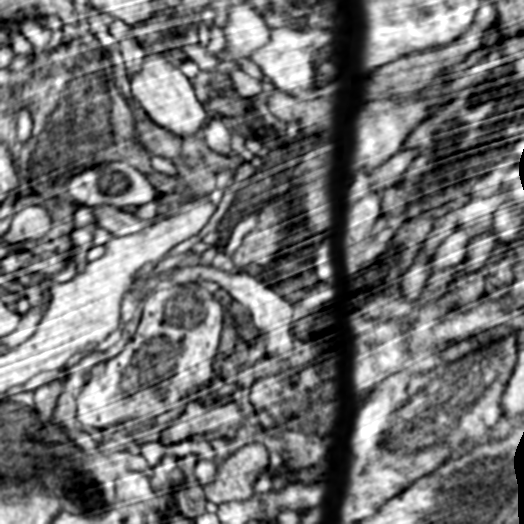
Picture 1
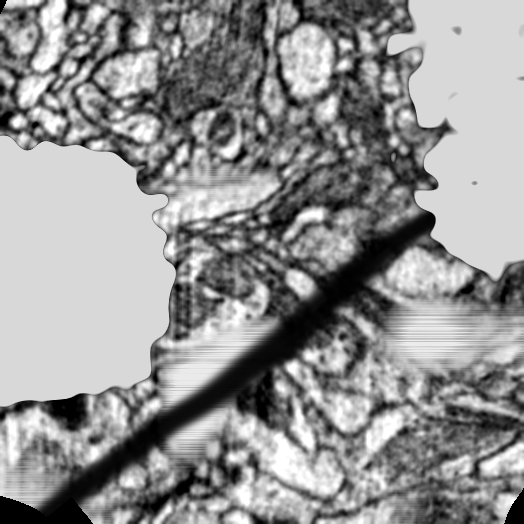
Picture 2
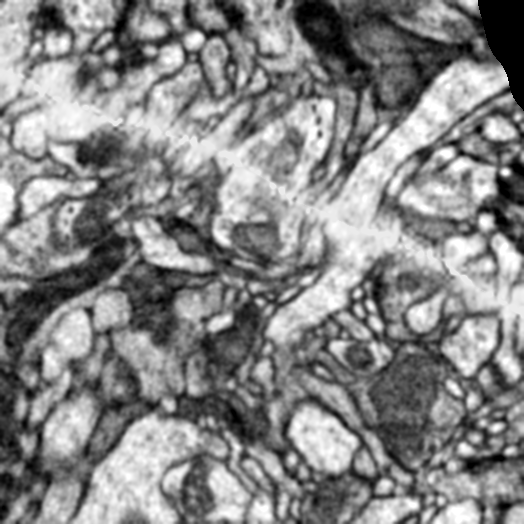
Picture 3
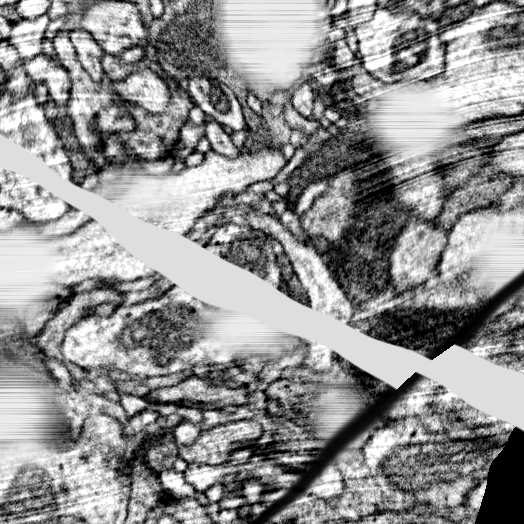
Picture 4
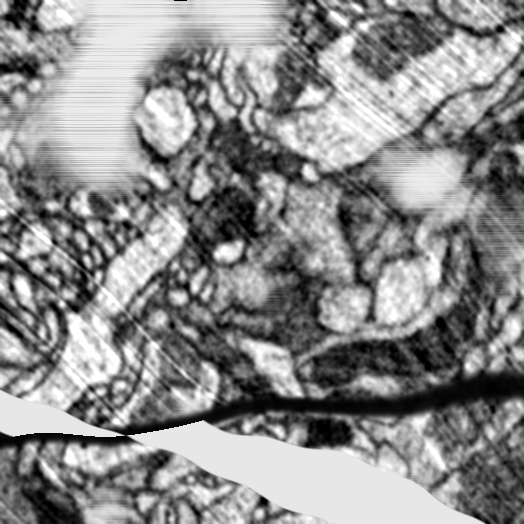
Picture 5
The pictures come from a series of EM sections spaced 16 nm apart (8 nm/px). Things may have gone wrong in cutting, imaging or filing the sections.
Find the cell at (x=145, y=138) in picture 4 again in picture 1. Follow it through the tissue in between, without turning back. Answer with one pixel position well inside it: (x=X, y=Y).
(x=52, y=253)

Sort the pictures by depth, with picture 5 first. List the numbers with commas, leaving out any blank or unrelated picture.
5, 3, 2, 1, 4

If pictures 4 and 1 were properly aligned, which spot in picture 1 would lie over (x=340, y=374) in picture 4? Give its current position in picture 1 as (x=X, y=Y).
(x=304, y=348)

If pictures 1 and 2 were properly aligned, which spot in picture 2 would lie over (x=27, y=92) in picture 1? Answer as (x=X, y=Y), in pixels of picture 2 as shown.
(x=184, y=21)

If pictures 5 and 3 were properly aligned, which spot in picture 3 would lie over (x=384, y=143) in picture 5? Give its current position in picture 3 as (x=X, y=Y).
(x=116, y=446)

